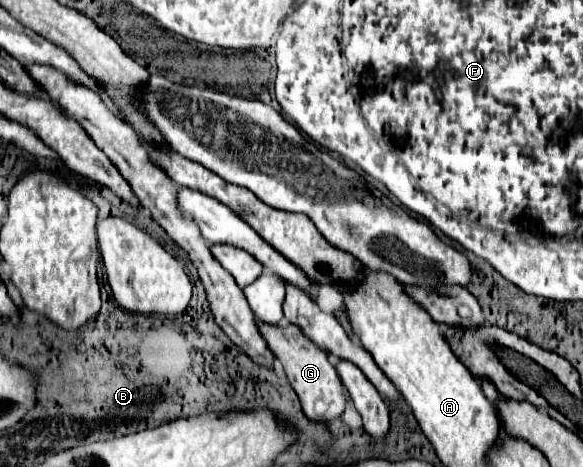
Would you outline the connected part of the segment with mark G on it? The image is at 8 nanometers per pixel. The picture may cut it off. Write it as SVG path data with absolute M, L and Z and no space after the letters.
M258 321L258 327L260 327L264 341L268 343L268 349L282 363L292 389L300 397L300 403L302 403L306 417L312 419L312 421L334 421L334 419L338 419L344 413L348 397L344 393L342 381L340 381L334 365L328 361L328 355L318 345L314 345L306 335L302 335L302 331L292 323L268 325L268 323Z

